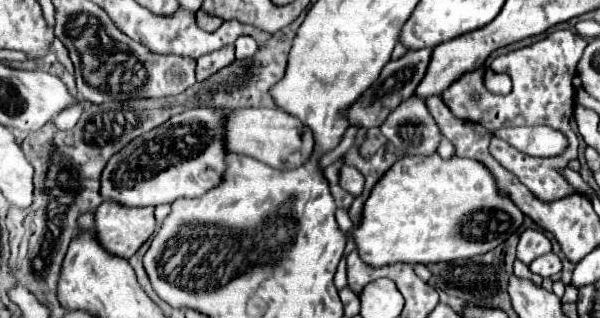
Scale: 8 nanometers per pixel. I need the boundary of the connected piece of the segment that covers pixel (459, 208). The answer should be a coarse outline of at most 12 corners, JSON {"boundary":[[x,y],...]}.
{"boundary":[[404,156],[352,234],[372,266],[486,254],[522,210],[482,162]]}

